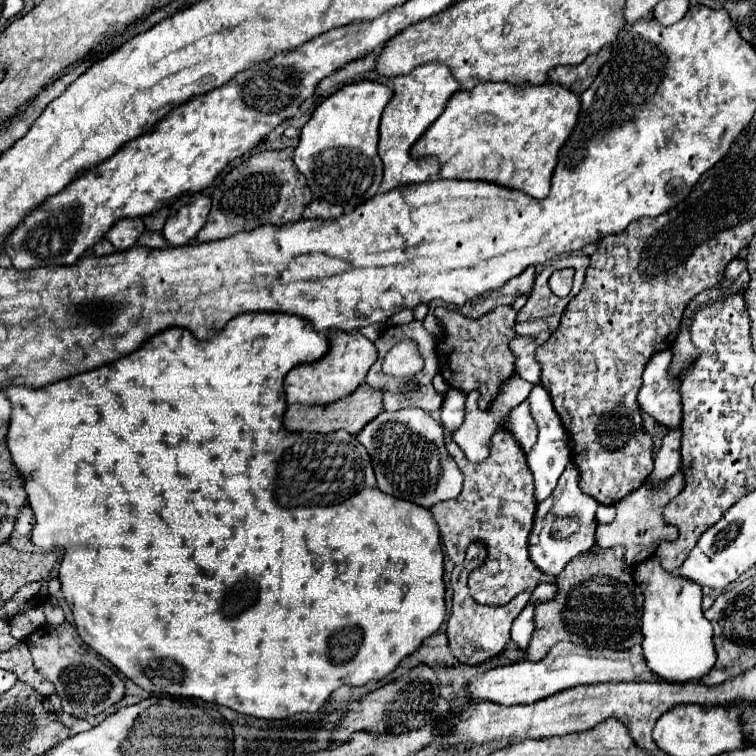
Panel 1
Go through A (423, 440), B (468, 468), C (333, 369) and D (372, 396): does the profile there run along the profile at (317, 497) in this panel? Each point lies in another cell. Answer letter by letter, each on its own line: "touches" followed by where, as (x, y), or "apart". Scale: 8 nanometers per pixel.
A: touches (376, 480)
B: touches (438, 531)
C: touches (303, 363)
D: touches (310, 432)

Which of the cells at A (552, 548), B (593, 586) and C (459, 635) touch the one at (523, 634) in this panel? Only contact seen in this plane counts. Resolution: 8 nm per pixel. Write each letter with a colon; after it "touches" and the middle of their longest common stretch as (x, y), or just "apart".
A: apart
B: touches (534, 627)
C: touches (514, 620)

